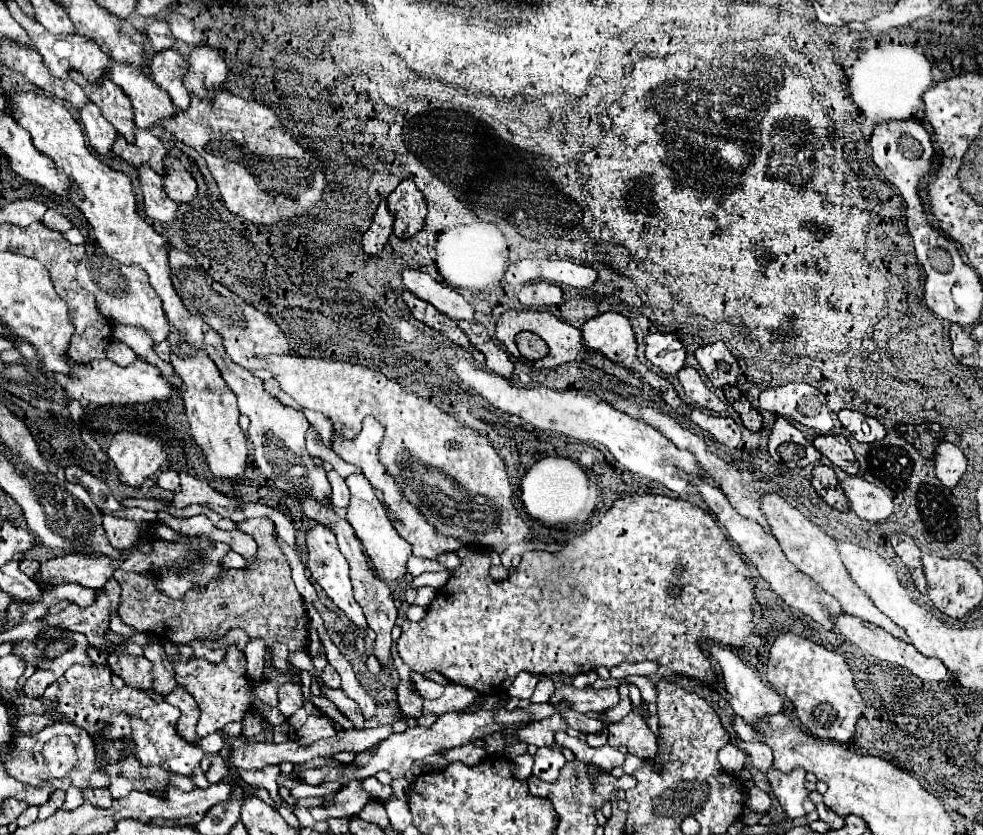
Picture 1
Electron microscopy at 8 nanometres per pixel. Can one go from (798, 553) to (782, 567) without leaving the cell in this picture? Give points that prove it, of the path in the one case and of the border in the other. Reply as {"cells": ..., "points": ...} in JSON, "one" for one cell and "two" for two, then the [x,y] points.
{"cells":"two","points":[[767,527],[779,540],[789,561],[792,561],[793,565],[797,566],[797,569],[815,579],[819,585],[823,586],[827,593],[833,596]]}

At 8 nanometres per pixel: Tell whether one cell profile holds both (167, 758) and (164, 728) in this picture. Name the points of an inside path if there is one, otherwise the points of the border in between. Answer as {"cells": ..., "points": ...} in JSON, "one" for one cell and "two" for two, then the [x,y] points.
{"cells":"one","points":[[164,743]]}

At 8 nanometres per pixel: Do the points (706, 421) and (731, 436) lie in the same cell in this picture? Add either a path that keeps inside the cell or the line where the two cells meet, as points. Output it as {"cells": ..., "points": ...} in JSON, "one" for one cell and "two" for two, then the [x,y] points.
{"cells":"one","points":[[718,427]]}

